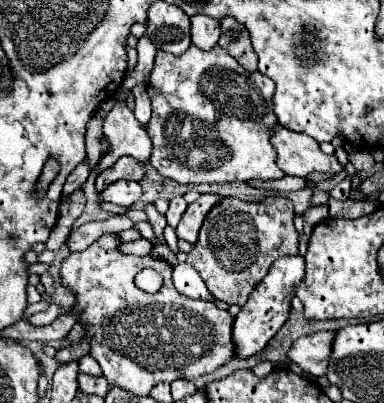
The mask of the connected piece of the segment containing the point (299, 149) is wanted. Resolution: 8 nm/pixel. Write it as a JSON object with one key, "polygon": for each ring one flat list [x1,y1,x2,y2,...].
{"polygon":[[279,123,273,127,271,145,277,151,277,167,285,175,305,177,311,171,339,173,343,169,335,155,321,153,319,143,313,137,289,131]]}

